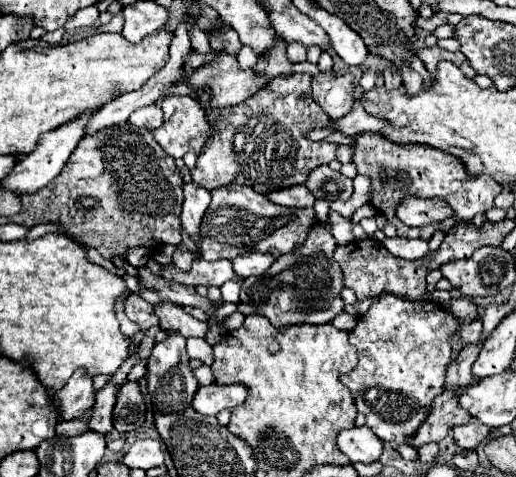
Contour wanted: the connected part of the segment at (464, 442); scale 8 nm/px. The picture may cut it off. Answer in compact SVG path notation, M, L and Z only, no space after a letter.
M476 421L476 423L466 423L466 425L460 425L460 427L454 427L454 441L460 449L476 449L482 439L490 433L490 427Z

